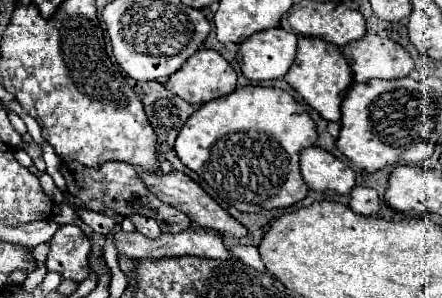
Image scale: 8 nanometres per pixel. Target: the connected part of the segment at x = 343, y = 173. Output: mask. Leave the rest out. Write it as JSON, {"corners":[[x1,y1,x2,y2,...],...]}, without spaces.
{"corners":[[310,146,300,154,300,172,308,188,318,192,350,194,356,184,354,170,324,148]]}

